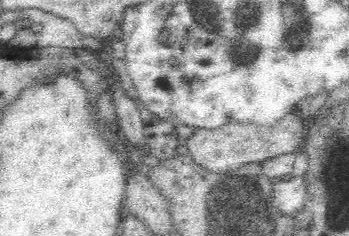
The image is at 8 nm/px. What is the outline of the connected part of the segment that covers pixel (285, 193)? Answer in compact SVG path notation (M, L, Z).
M291 177L289 180L281 180L273 185L270 201L278 214L294 217L302 210L304 195L306 195L302 177Z

